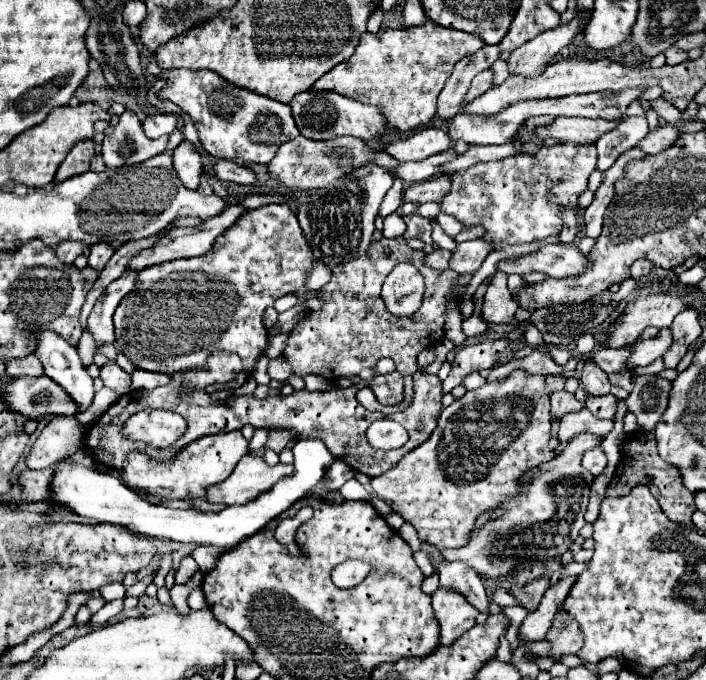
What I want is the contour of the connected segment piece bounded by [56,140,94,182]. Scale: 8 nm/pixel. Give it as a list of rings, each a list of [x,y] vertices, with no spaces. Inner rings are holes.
[[[80,142],[76,144],[70,154],[66,156],[66,160],[60,164],[58,172],[56,172],[56,182],[62,182],[70,176],[76,176],[76,174],[82,174],[90,168],[90,158],[94,156],[94,142]]]

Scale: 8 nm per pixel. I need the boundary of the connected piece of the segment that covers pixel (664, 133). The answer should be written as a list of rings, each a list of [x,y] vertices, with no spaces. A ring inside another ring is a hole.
[[[660,124],[656,130],[652,130],[644,140],[640,140],[636,144],[636,148],[640,148],[644,154],[658,154],[662,150],[666,150],[678,134],[678,126],[676,124]]]

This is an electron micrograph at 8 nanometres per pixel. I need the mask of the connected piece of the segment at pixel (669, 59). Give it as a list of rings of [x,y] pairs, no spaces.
[[[670,46],[664,54],[666,54],[666,64],[680,64],[688,60],[688,54],[684,50],[678,50],[676,46]]]

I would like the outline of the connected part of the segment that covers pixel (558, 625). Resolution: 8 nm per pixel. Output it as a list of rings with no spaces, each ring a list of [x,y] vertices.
[[[564,610],[554,616],[552,626],[544,636],[544,640],[550,642],[552,646],[550,658],[554,660],[560,660],[562,656],[568,656],[568,654],[578,654],[578,650],[584,646],[580,624]]]

